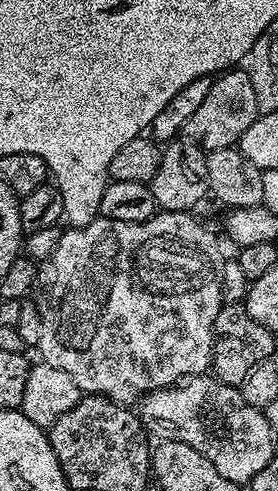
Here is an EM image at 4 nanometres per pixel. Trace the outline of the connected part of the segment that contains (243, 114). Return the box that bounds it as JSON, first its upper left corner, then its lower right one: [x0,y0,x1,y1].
[185,66,261,152]

